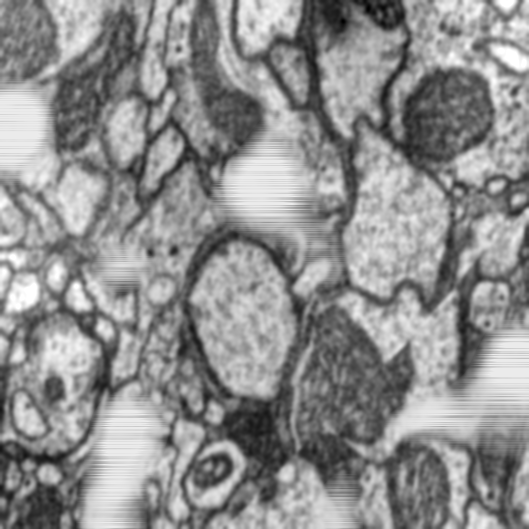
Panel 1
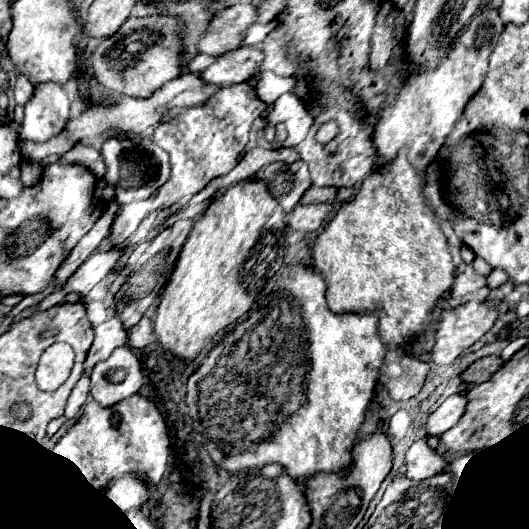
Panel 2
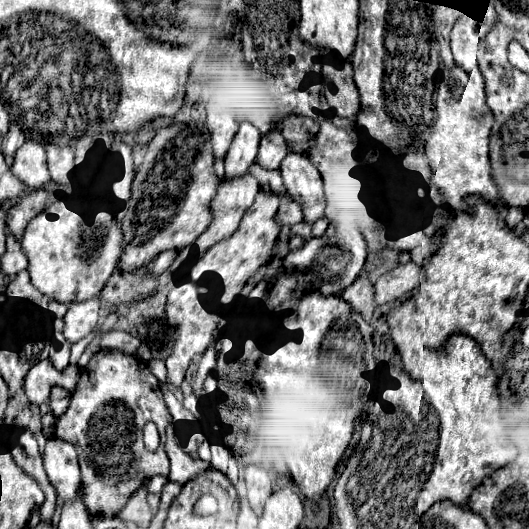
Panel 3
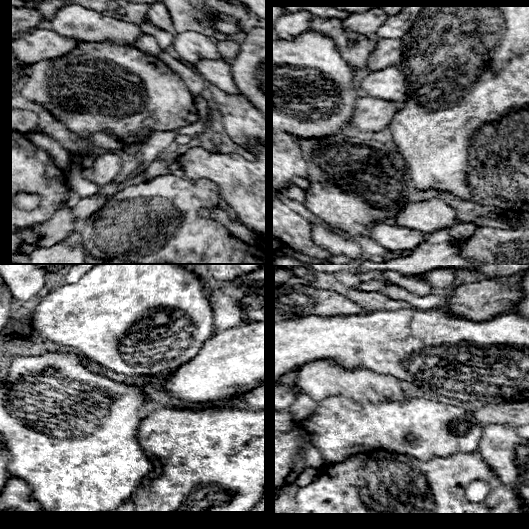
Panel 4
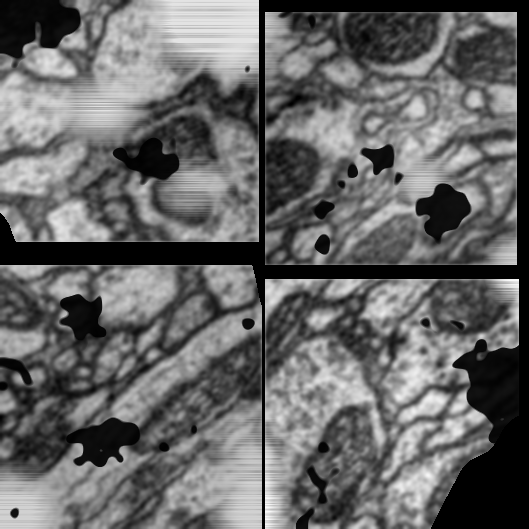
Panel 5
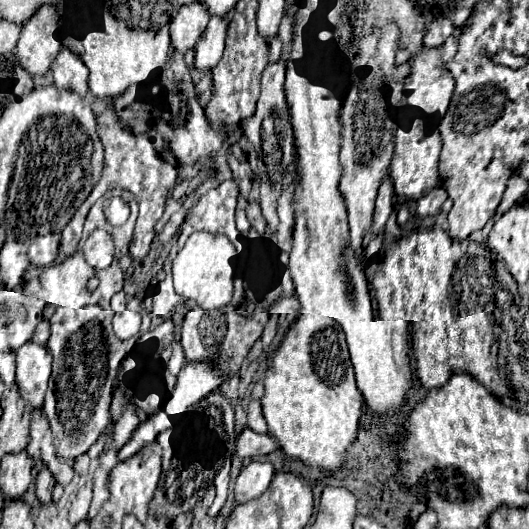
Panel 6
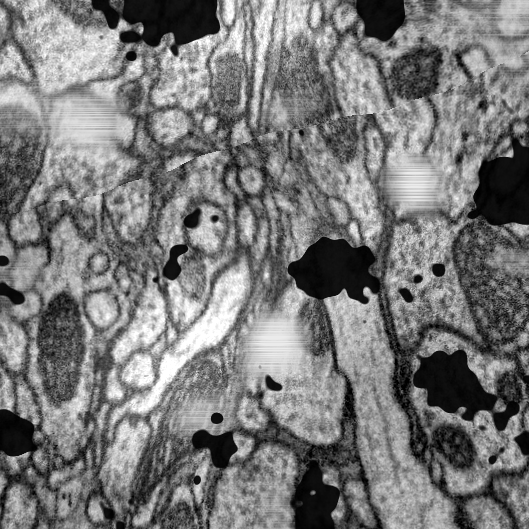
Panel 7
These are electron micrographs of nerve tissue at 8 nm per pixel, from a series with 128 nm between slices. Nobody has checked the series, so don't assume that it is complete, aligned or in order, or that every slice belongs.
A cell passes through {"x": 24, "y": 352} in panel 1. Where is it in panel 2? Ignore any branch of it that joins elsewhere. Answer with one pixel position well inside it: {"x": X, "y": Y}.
{"x": 5, "y": 187}

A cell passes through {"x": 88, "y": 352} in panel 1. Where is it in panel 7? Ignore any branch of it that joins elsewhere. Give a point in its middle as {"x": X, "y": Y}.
{"x": 67, "y": 363}

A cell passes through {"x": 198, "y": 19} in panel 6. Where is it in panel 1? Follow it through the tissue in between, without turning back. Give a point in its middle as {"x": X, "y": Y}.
{"x": 125, "y": 137}

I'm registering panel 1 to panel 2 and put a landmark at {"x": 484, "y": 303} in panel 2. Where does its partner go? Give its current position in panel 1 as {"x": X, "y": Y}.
{"x": 492, "y": 230}

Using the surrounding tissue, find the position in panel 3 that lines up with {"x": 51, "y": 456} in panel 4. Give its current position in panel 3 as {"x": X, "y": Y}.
{"x": 455, "y": 476}

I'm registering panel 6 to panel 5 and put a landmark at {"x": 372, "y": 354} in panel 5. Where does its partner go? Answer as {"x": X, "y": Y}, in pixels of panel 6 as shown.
{"x": 437, "y": 202}

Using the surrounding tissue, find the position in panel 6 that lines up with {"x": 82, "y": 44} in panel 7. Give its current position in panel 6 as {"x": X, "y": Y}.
{"x": 136, "y": 57}

